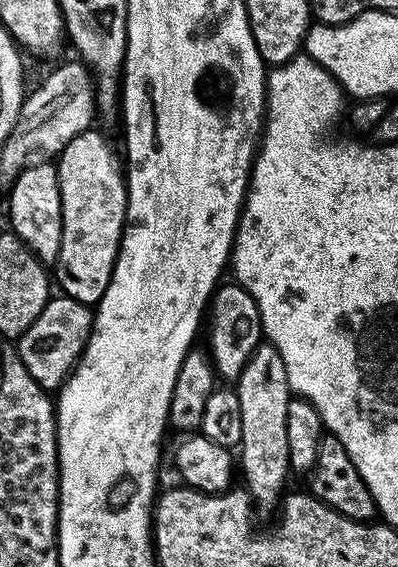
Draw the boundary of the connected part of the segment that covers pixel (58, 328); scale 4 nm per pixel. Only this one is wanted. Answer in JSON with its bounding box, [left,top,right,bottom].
[16,296,94,392]

